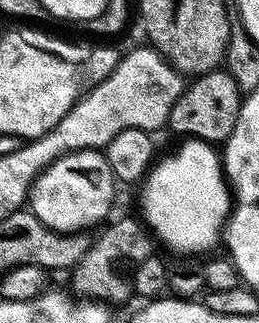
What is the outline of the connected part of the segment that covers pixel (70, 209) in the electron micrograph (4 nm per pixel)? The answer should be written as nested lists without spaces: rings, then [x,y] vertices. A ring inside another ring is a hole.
[[[102,151],[71,152],[54,160],[35,179],[29,193],[29,210],[42,224],[53,230],[79,234],[87,230],[83,228],[91,228],[99,223],[102,225],[112,215],[115,188],[117,181]]]

